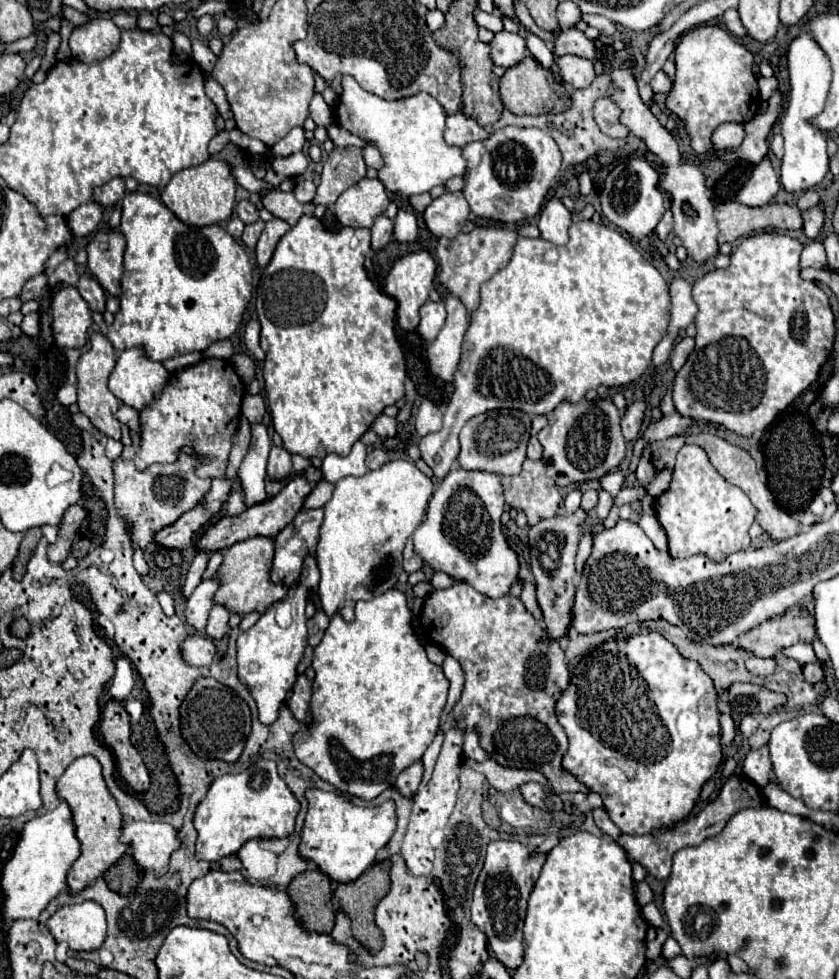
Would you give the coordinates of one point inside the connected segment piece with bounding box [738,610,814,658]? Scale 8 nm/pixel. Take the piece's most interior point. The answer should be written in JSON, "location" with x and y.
{"location":[765,640]}

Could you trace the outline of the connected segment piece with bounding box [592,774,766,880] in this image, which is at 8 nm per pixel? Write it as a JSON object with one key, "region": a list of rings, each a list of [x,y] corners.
{"region":[[[732,774],[728,776],[726,784],[722,786],[720,794],[716,800],[712,800],[702,812],[698,812],[698,816],[694,818],[688,818],[680,824],[662,830],[662,832],[656,832],[656,834],[646,834],[646,836],[628,836],[624,834],[606,814],[604,808],[594,808],[592,814],[594,814],[594,822],[596,826],[608,834],[614,842],[618,842],[630,856],[632,860],[636,860],[638,864],[642,864],[648,874],[652,874],[654,878],[660,878],[660,880],[666,880],[670,876],[670,870],[672,870],[672,856],[674,852],[678,852],[680,848],[688,848],[688,846],[698,846],[702,844],[706,838],[712,838],[716,834],[722,832],[722,828],[726,826],[726,822],[738,812],[738,810],[744,810],[744,808],[762,808],[766,806],[766,800],[764,800],[764,792],[760,786],[752,784],[752,780],[748,780],[746,776],[738,776],[738,774]]]}

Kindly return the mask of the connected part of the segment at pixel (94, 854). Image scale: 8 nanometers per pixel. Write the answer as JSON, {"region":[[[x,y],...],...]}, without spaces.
{"region":[[[92,756],[76,758],[62,778],[56,784],[56,794],[62,798],[72,812],[72,822],[76,828],[76,838],[80,842],[80,856],[72,864],[72,876],[74,882],[68,882],[70,894],[82,892],[94,878],[98,878],[102,872],[106,872],[126,850],[128,846],[120,842],[120,830],[122,830],[122,816],[118,810],[116,800],[110,796],[102,774],[100,764]]]}

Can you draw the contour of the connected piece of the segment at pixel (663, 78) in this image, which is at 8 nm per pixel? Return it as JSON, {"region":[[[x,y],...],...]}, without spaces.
{"region":[[[660,70],[660,72],[656,72],[656,76],[652,78],[650,86],[652,86],[654,94],[668,94],[670,88],[672,88],[672,82],[670,82],[670,78]]]}

